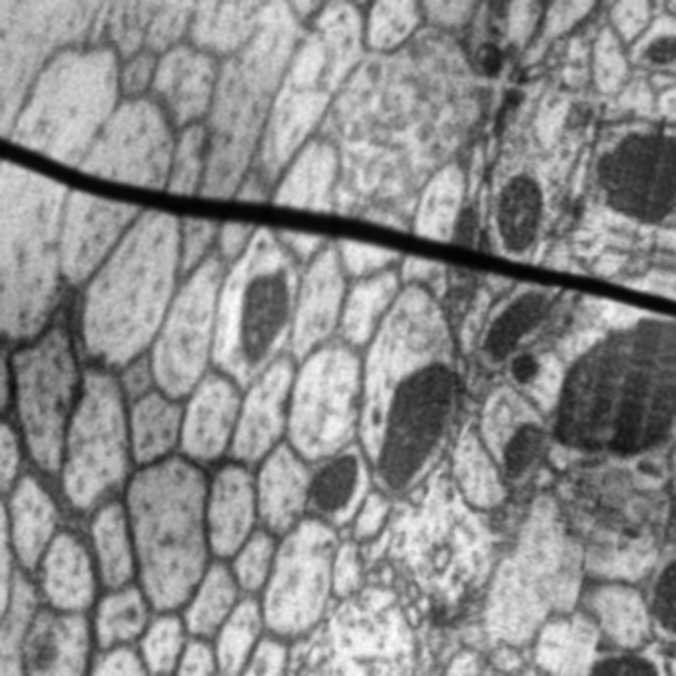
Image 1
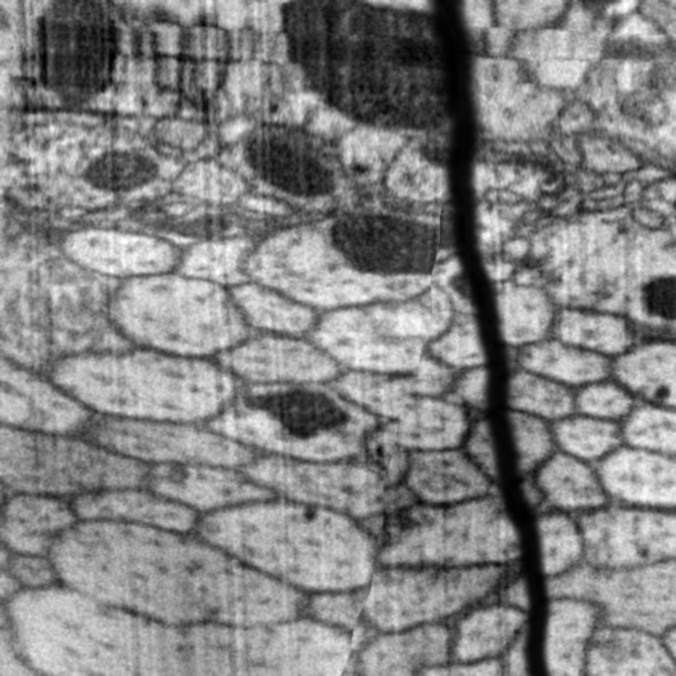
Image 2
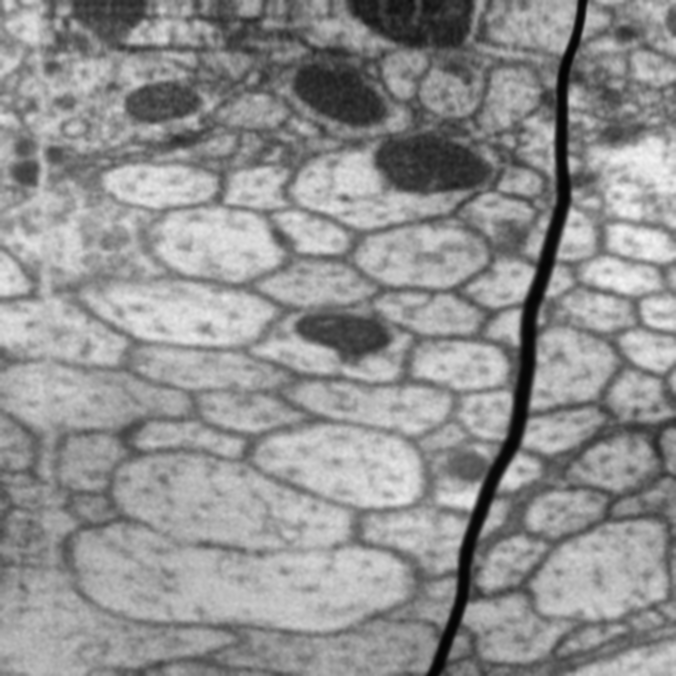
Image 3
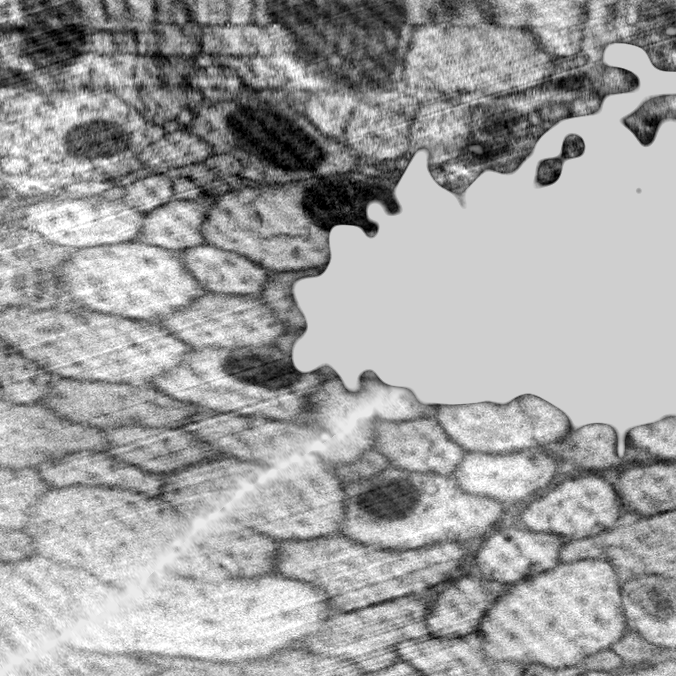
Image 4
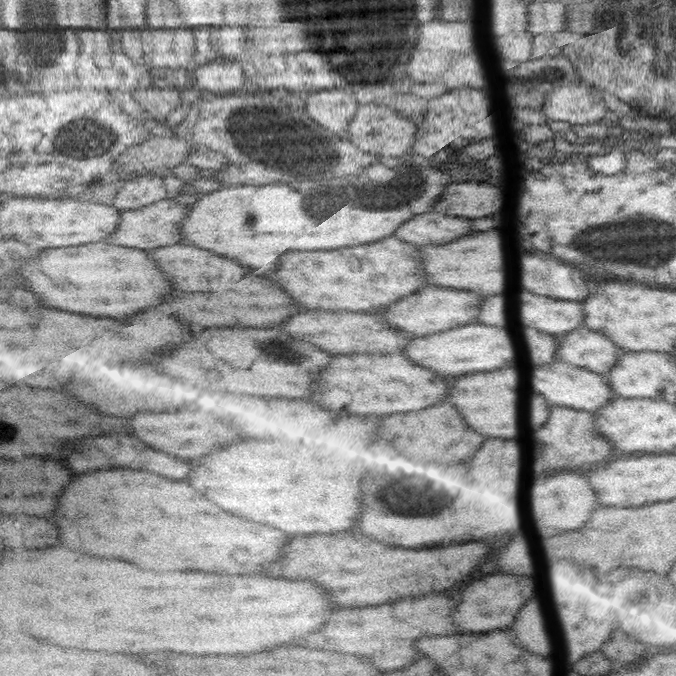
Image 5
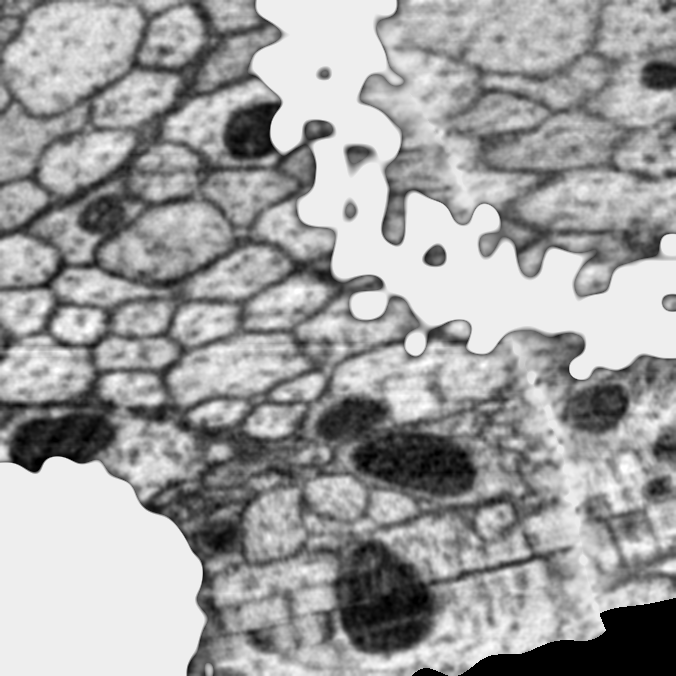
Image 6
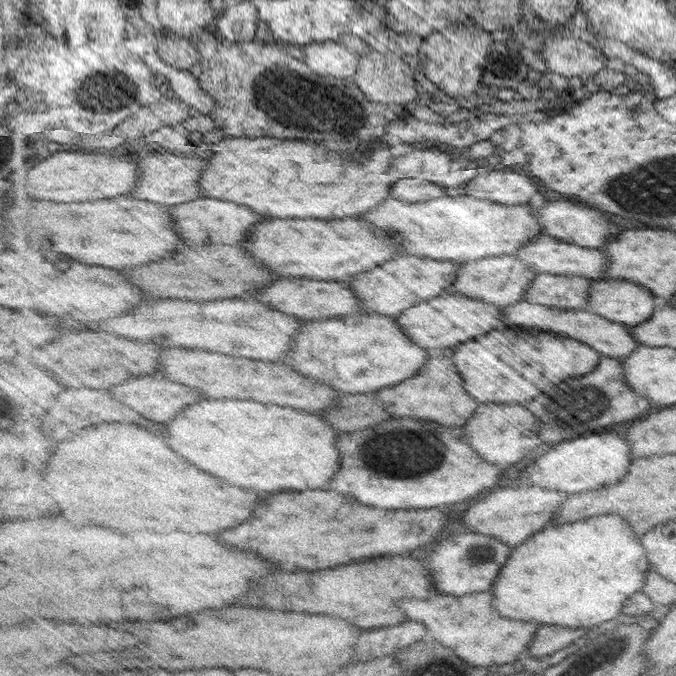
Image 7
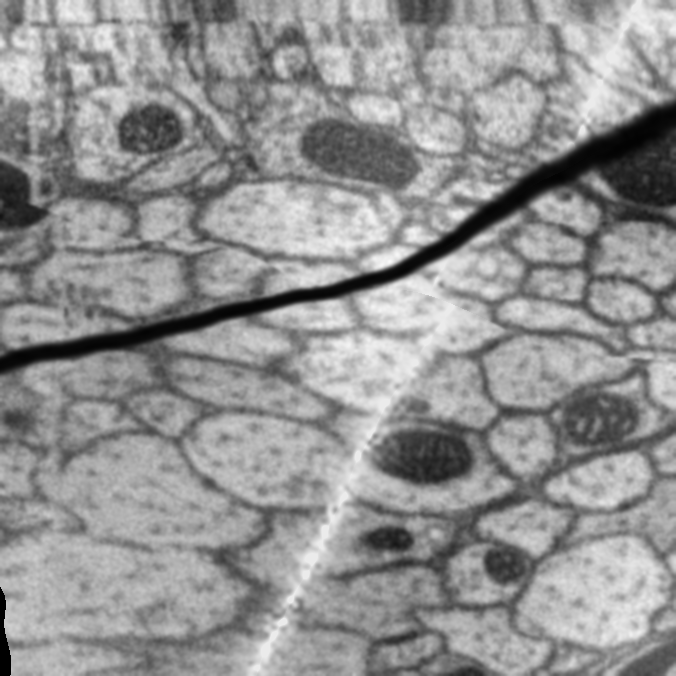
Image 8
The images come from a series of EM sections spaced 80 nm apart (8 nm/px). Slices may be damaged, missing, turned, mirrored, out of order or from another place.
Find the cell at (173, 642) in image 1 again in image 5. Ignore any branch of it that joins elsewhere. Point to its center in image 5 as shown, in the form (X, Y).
(563, 383)

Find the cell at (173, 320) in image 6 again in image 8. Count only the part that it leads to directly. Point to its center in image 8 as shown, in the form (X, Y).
(495, 276)

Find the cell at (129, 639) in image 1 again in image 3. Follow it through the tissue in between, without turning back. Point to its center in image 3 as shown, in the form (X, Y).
(638, 396)

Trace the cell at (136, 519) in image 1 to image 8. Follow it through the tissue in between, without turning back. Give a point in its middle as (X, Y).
(529, 372)

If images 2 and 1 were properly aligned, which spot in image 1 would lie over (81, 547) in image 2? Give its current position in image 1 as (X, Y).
(158, 112)

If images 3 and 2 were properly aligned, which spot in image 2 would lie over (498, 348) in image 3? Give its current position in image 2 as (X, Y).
(447, 409)

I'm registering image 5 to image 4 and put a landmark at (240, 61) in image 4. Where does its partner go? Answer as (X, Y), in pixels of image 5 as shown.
(237, 60)

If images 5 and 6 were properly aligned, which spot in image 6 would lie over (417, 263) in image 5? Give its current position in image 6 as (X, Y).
(292, 354)

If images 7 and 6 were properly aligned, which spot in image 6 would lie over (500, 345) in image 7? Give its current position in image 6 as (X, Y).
(196, 254)

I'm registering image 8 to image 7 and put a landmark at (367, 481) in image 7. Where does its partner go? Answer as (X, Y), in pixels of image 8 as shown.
(398, 485)

